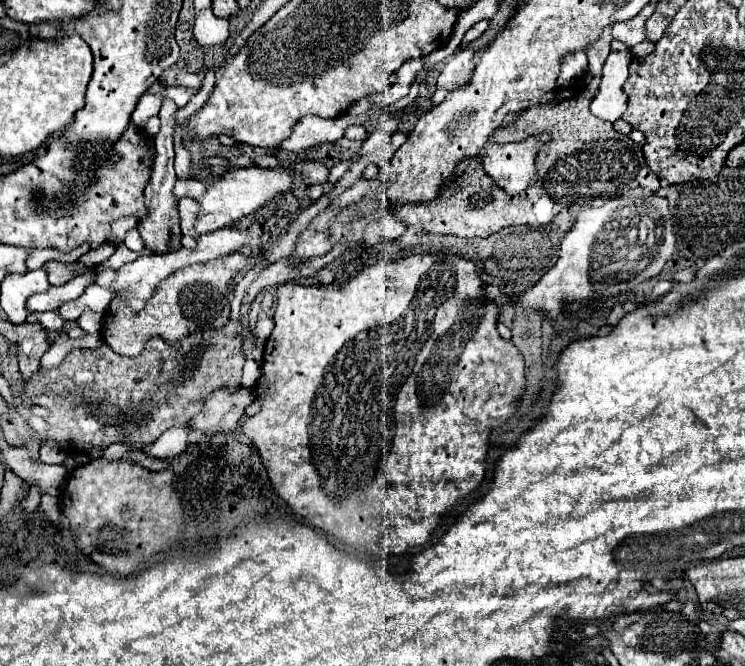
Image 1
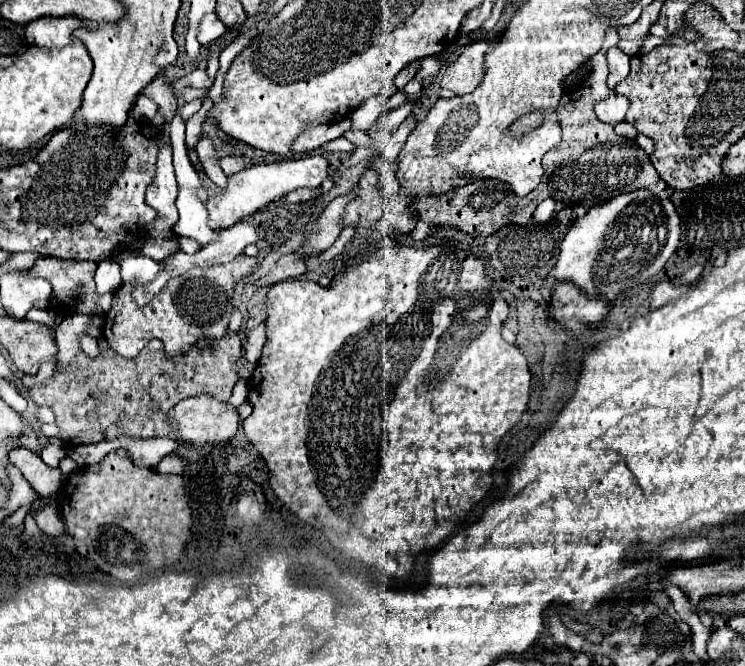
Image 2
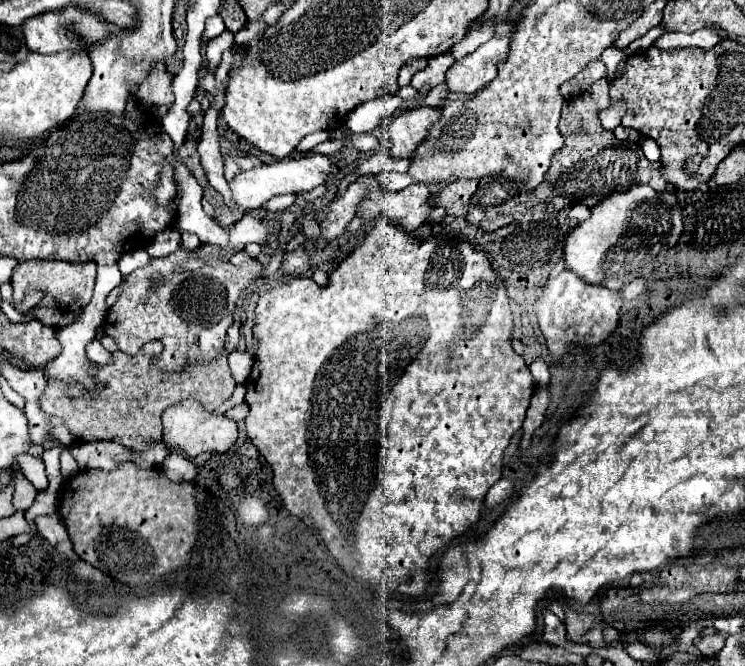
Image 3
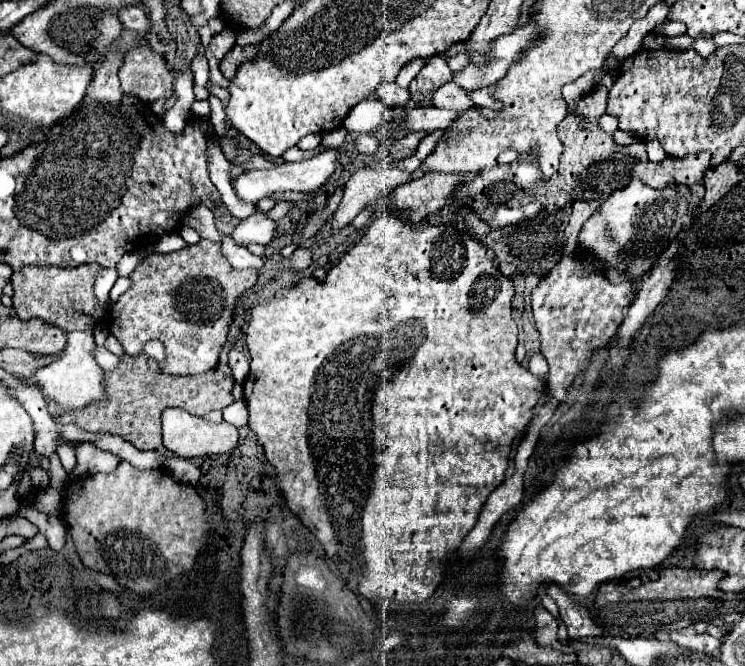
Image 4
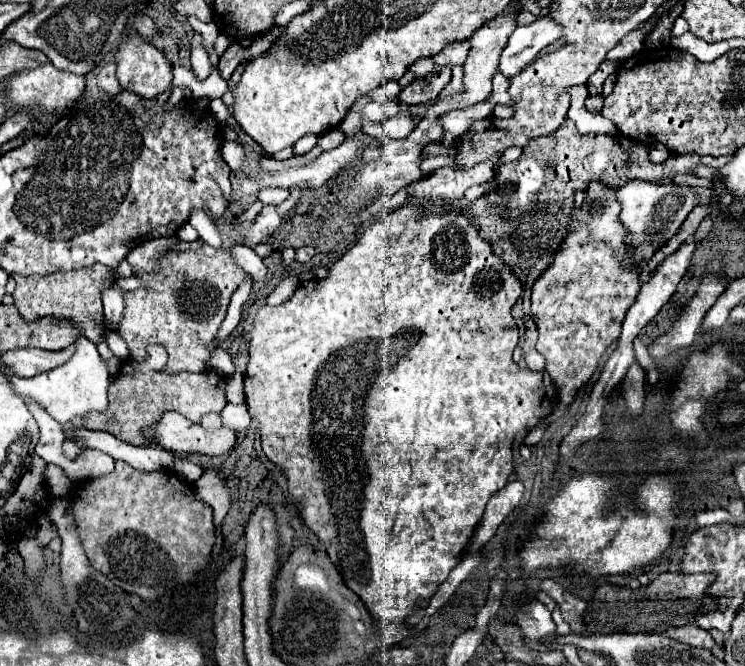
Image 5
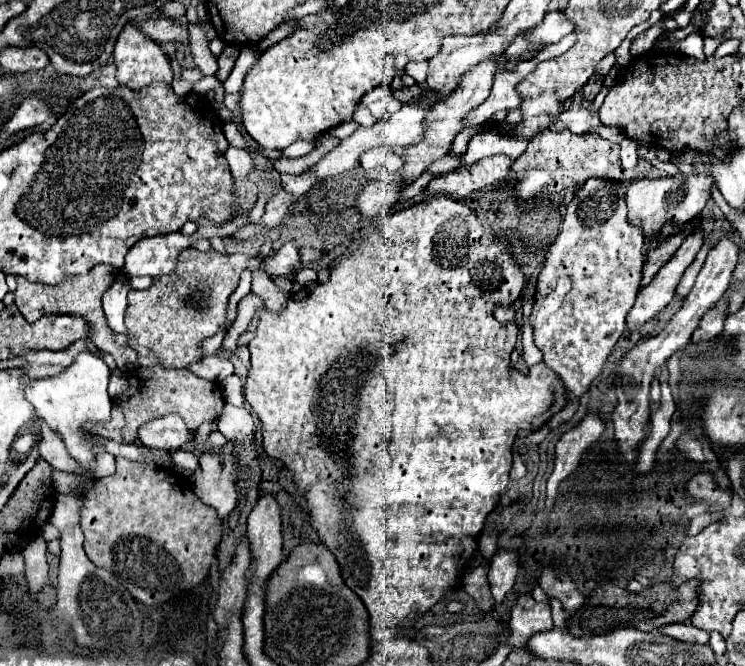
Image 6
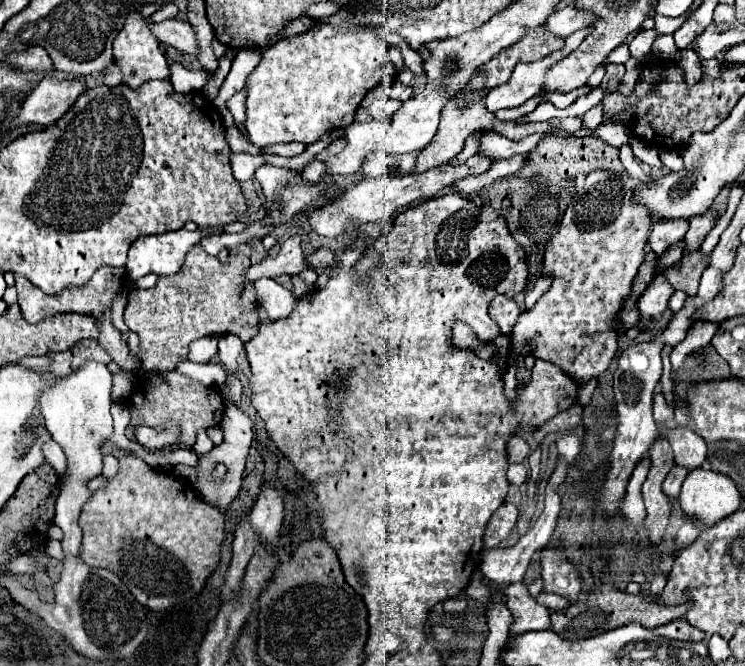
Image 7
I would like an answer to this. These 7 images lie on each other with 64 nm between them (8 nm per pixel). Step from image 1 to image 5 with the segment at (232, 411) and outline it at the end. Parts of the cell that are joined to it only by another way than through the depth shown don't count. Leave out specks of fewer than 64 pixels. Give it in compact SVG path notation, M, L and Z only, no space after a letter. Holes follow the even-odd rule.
M166 412L158 426L144 434L174 454L222 456L236 444L236 432L232 428L222 426L218 430L206 430L184 418L180 412Z

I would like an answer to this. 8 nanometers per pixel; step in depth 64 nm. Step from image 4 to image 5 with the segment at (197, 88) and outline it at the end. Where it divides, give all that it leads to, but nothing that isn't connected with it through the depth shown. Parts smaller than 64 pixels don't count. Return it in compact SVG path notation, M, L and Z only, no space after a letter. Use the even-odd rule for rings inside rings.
M194 34L194 42L192 42L192 72L194 72L196 80L206 80L212 72L212 64L202 46L200 34Z

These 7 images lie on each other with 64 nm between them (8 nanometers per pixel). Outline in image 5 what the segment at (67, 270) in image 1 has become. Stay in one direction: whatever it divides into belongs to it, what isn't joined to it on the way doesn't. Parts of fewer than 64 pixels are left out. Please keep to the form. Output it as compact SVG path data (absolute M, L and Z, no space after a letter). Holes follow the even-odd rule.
M92 264L86 268L78 268L72 272L56 272L56 274L28 274L28 276L18 276L14 274L12 278L16 280L16 292L14 296L14 306L22 314L24 320L38 320L44 316L54 316L58 320L68 320L72 322L86 338L98 344L98 340L106 338L104 332L104 310L102 310L102 298L100 298L100 280L102 274L106 274L106 266L102 264Z

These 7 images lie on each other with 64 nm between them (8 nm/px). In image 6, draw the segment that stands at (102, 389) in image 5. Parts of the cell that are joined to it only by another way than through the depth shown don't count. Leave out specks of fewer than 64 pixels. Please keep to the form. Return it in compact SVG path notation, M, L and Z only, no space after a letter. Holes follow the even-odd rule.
M84 348L74 358L74 362L60 374L42 378L42 380L28 380L24 386L26 400L48 422L48 426L62 436L68 454L74 460L78 460L84 468L92 466L94 452L92 452L90 440L86 438L86 432L82 430L82 424L110 420L112 404L108 396L108 380L110 380L110 368L106 366L106 362L98 358L96 352Z

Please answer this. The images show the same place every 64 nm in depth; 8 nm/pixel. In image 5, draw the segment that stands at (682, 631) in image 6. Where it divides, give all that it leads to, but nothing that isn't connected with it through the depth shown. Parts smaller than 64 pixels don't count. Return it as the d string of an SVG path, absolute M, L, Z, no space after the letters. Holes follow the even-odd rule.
M688 624L682 628L668 628L666 634L668 634L668 638L674 638L674 640L694 646L694 648L706 648L706 650L714 648L714 638L706 630L702 630L694 624Z

